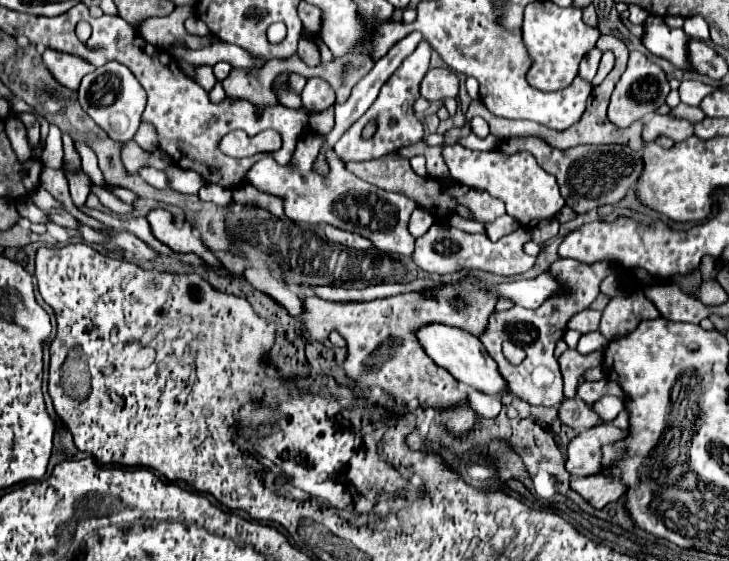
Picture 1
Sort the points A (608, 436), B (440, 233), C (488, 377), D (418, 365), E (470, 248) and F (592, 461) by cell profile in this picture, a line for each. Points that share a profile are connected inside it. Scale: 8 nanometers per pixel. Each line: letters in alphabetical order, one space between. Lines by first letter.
A F
B E
C
D

